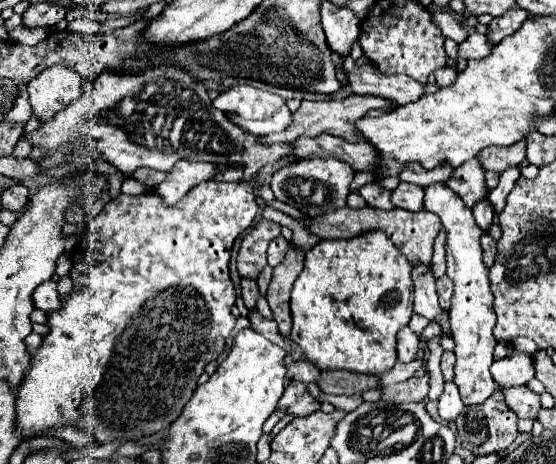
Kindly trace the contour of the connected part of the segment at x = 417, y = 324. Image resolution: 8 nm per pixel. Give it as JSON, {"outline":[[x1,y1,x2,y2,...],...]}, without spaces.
{"outline":[[415,313,412,314,411,319,409,321,409,327,419,336,420,340,420,349,426,349,426,342,422,336,423,329,430,323,430,320,427,318,417,315]]}

